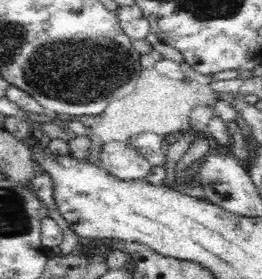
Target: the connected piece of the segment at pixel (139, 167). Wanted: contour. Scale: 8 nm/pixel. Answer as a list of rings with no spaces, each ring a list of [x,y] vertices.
[[[128,142],[104,143],[100,153],[100,165],[124,182],[141,181],[153,170],[153,166]]]

